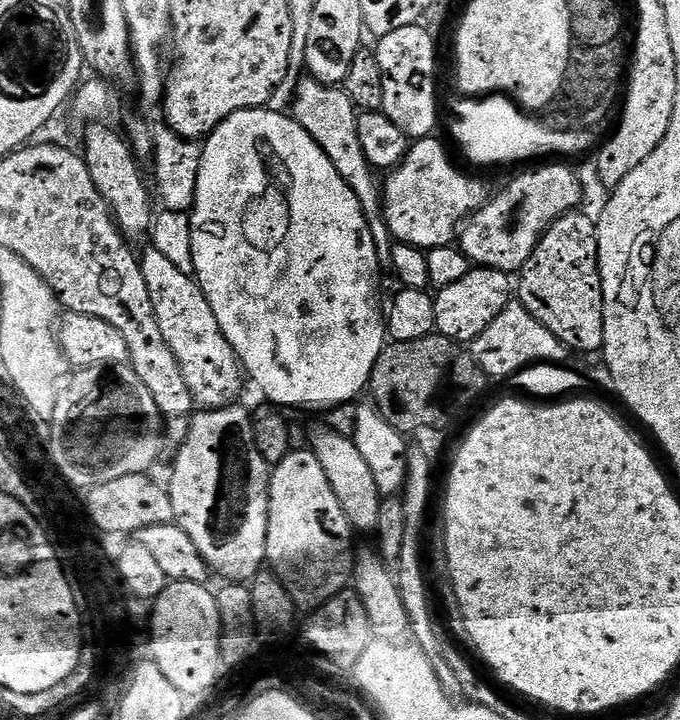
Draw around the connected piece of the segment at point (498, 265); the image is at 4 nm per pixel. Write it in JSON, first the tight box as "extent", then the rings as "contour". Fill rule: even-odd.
{"extent":[458,162,581,274],"contour":[[[544,162],[541,168],[532,168],[529,172],[524,172],[521,176],[516,176],[512,181],[509,182],[508,185],[505,186],[504,189],[501,190],[500,193],[493,195],[491,198],[486,201],[480,209],[473,214],[473,216],[469,216],[466,223],[461,227],[458,233],[458,247],[464,251],[466,254],[466,258],[473,265],[482,267],[482,268],[493,268],[494,270],[498,270],[499,272],[507,272],[509,274],[519,273],[520,269],[523,268],[525,262],[530,258],[530,254],[534,254],[534,250],[538,246],[538,242],[544,237],[544,231],[551,226],[551,224],[559,218],[559,216],[564,216],[566,213],[579,209],[581,207],[580,204],[580,180],[575,176],[574,173],[571,172],[570,169],[567,168],[564,164],[548,164],[552,162]]]}

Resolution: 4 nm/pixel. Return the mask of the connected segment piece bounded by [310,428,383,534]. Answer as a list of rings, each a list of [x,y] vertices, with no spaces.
[[[322,428],[316,434],[314,432],[311,435],[310,450],[318,458],[322,470],[325,471],[330,488],[342,512],[351,522],[353,531],[373,533],[377,528],[378,514],[381,512],[383,499],[374,481],[374,474],[371,473],[365,458],[359,453],[355,441],[329,428]]]

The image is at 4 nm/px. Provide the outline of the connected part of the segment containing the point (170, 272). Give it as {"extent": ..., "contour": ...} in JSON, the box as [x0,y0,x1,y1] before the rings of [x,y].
{"extent":[139,248,242,410],"contour":[[[145,248],[139,262],[142,278],[146,278],[146,290],[150,290],[154,318],[158,318],[158,330],[162,330],[166,346],[170,346],[174,358],[178,358],[193,405],[200,410],[229,407],[240,392],[242,365],[226,334],[222,334],[222,326],[218,326],[218,318],[214,318],[206,294],[192,276],[182,274],[182,270],[173,266],[157,248]]]}

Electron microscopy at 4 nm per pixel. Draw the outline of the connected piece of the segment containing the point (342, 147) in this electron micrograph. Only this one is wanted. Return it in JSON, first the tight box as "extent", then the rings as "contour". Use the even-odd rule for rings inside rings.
{"extent":[290,78,382,208],"contour":[[[311,78],[301,79],[292,95],[290,115],[316,140],[321,150],[330,158],[330,162],[342,174],[342,178],[354,190],[358,202],[363,208],[376,208],[376,201],[382,198],[374,169],[368,165],[366,154],[362,154],[362,142],[358,142],[358,110],[351,98],[344,93],[343,87],[328,87]]]}

